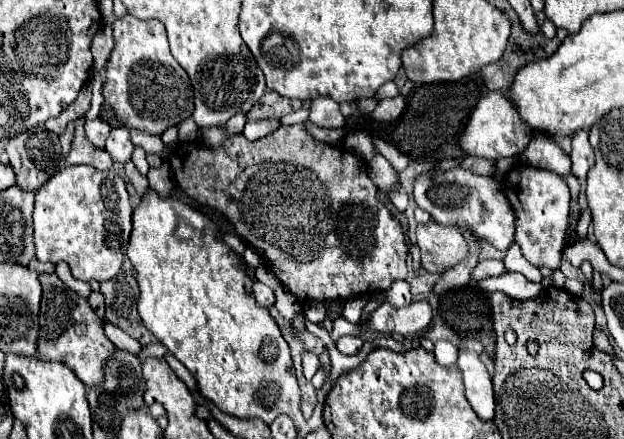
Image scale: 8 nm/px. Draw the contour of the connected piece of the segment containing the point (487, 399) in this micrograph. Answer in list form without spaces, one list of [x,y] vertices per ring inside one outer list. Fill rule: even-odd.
[[[472,349],[458,351],[458,369],[462,371],[462,381],[466,389],[466,397],[476,411],[476,415],[484,421],[494,417],[494,391],[492,391],[492,377],[486,371],[484,363],[480,361],[478,353]]]

